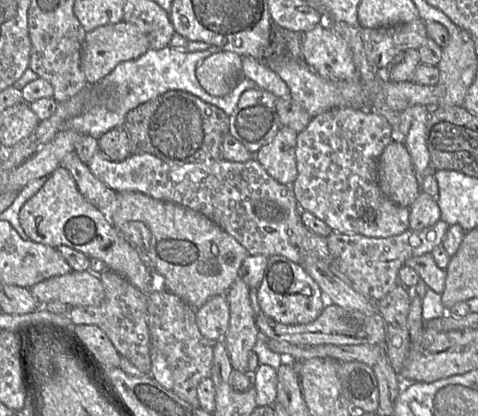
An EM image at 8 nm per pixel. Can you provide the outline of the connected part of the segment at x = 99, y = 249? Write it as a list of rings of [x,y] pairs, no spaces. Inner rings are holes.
[[[64,166],[56,169],[44,186],[20,209],[19,222],[27,238],[52,248],[67,246],[89,258],[103,261],[109,268],[144,293],[164,289],[140,253],[115,228],[110,218],[90,203],[78,190],[69,170]]]

